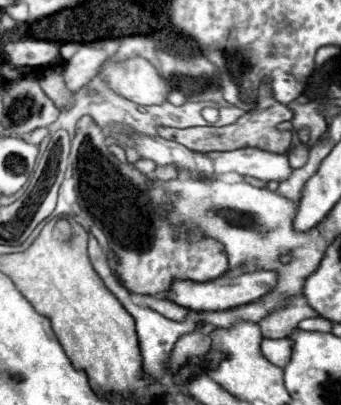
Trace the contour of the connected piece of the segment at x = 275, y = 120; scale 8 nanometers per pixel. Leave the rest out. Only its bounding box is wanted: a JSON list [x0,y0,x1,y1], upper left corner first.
[159,102,293,154]

